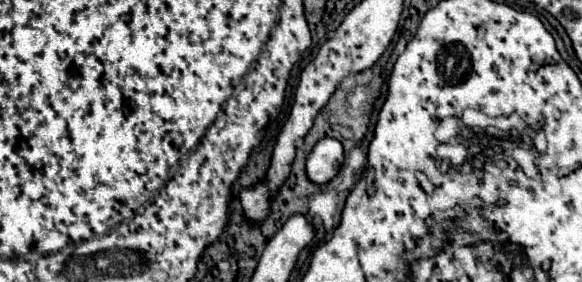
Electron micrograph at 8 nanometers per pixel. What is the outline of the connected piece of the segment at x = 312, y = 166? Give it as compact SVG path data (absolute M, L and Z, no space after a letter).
M322 138L308 156L306 170L308 178L316 184L330 182L344 162L342 142L336 138Z

